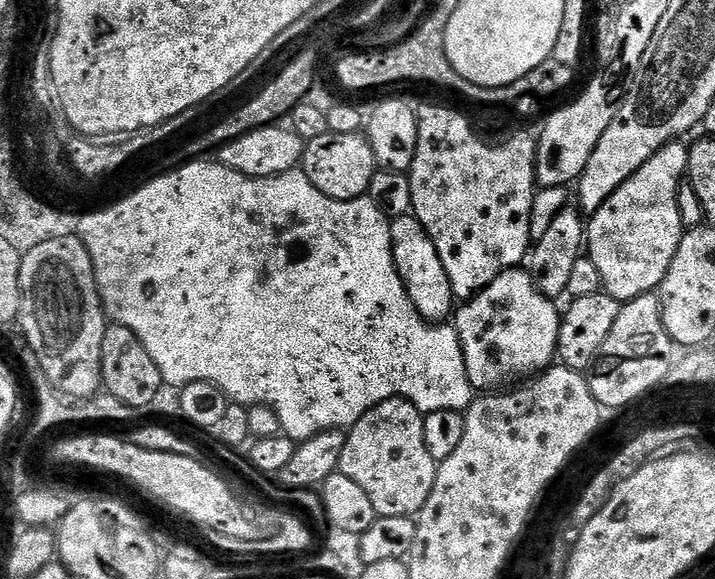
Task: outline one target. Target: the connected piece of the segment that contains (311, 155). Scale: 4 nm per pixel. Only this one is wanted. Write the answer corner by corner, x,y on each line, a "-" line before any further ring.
363,131
354,134
334,134
327,132
322,138
314,138
304,145
302,170
326,198
356,200
368,195
368,187
374,178
378,165
374,158
374,146
370,146

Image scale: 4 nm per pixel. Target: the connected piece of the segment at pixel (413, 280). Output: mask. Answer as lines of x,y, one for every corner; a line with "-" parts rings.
411,214
391,221
391,225
392,253
396,269
418,314
429,322
447,321
454,312
454,297
450,278
446,274
446,266
442,266
442,258
438,258
438,250
434,250
430,234
426,234
422,222
418,222
418,218

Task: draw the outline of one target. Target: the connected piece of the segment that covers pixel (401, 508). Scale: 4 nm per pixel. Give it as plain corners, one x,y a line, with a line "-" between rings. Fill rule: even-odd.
395,396
374,406
374,410
362,414
362,418
358,418
355,426
347,429
346,446
342,446
338,471
346,474
346,478
351,478
353,482
358,482
362,490
366,490
377,517
415,517
422,510
422,506
426,506
426,498
430,498
430,490
434,490
438,462
430,458
430,450
426,450
426,437
422,434
424,418
425,413
420,412
418,406
414,406
414,402

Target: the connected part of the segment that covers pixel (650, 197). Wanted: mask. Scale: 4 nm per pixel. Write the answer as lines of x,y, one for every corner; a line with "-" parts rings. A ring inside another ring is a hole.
680,142
668,144
646,166
642,166
606,202
597,212
591,213
586,224
586,254
598,266
602,274
604,291
615,300
621,302
633,300
647,292
656,292
662,278
666,278
666,270
670,270
670,262
674,262
674,254
680,245
680,239
686,231
682,222
682,214
678,210
678,194
680,185
685,183
688,170
688,148

